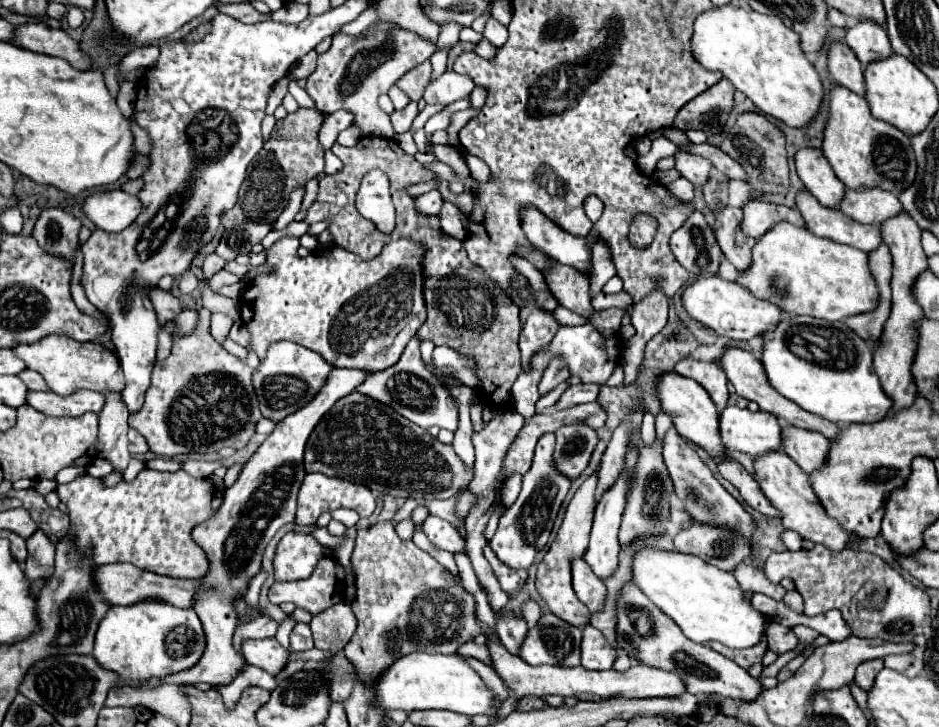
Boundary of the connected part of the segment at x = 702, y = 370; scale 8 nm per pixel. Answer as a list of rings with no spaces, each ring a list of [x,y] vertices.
[[[681,359],[675,365],[675,371],[679,375],[691,377],[699,385],[703,385],[719,411],[727,407],[727,401],[729,401],[727,379],[723,375],[723,369],[717,367],[717,363],[701,363],[701,361],[693,361],[693,359]]]

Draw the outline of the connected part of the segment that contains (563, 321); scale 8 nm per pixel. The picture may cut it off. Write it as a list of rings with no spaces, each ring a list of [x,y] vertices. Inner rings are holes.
[[[559,305],[559,307],[555,309],[555,317],[557,317],[559,325],[577,325],[577,323],[589,323],[589,319],[587,319],[587,317],[579,317],[579,315],[575,315],[573,311],[565,309],[563,305]]]

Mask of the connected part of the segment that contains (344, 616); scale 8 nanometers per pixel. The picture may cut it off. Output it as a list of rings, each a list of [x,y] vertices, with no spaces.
[[[347,599],[335,603],[331,609],[321,611],[311,619],[315,647],[323,651],[341,651],[357,629],[355,613]]]

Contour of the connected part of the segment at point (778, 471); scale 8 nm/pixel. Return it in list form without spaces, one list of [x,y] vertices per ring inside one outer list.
[[[769,451],[767,455],[757,457],[753,467],[755,467],[755,479],[757,479],[763,495],[781,513],[781,523],[785,529],[799,533],[803,539],[807,539],[811,543],[821,543],[831,551],[841,551],[845,547],[845,543],[853,537],[835,519],[829,519],[825,515],[825,509],[821,507],[819,499],[815,497],[813,489],[811,489],[809,475],[791,457],[787,457],[787,453]]]

